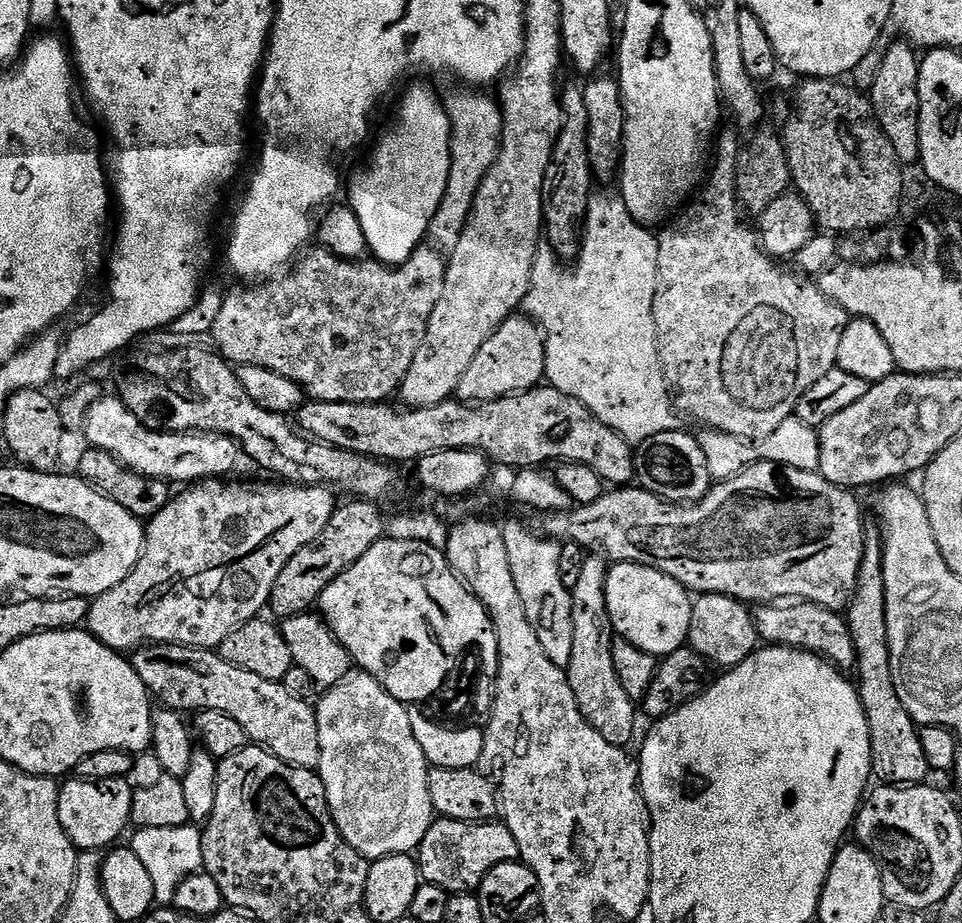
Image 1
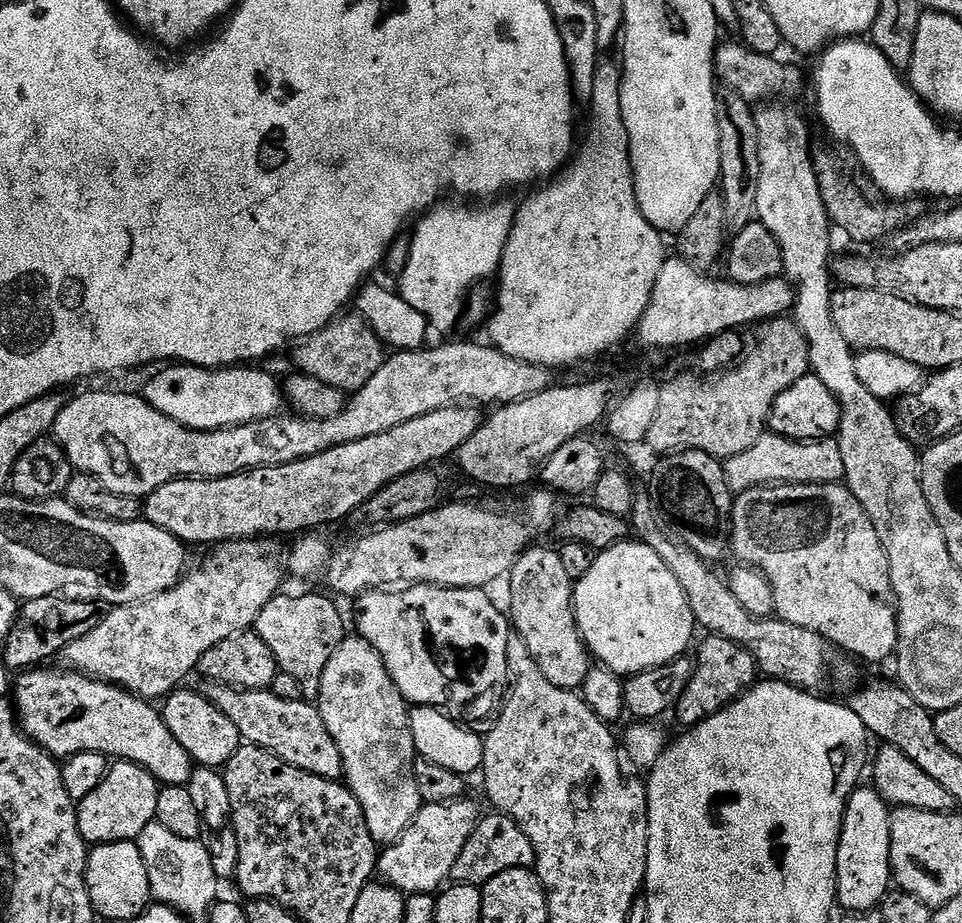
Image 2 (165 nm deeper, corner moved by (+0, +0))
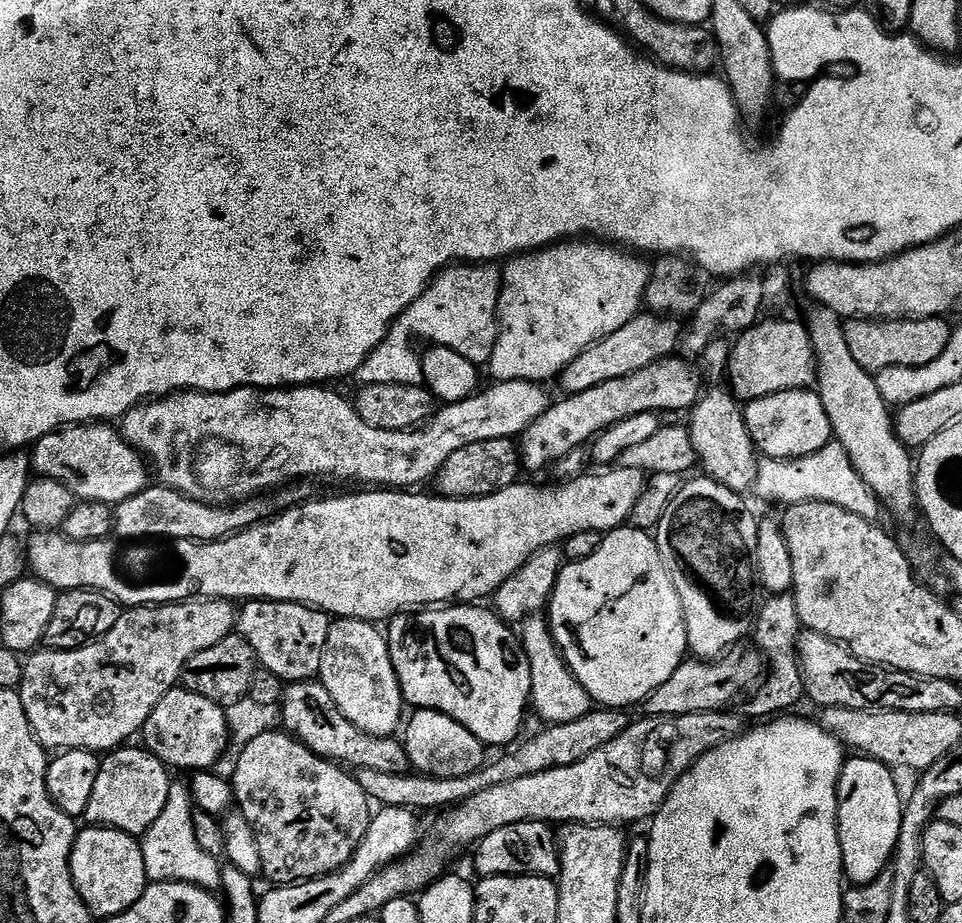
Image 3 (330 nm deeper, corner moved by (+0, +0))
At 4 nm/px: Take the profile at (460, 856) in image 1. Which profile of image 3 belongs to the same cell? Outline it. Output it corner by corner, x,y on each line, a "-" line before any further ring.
527,820
494,830
475,845
477,877
486,876
546,876
560,875
560,841
549,825

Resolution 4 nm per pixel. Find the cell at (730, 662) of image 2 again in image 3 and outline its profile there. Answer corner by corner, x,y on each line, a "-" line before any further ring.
790,594
769,595
760,605
754,629
754,644
766,657
766,679
763,681
764,696
756,696
745,706
743,715
753,716
760,722
777,714
788,714
801,699
805,699
804,679
800,669
800,655
796,653
796,643
800,641
802,625
794,598

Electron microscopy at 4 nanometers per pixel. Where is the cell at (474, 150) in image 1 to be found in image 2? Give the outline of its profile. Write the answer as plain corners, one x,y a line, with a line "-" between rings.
500,198
487,206
472,206
476,208
467,208
464,205
467,203
464,202
456,202
460,204
440,202
435,208
426,212
415,225
416,233
413,234
412,240
410,239
408,244
408,261
398,274
398,280
400,280
398,295
406,302
410,302
410,306
414,306
414,310
421,312
435,331
436,328
440,332
454,331
460,316
462,320
465,315
466,301
469,299
468,291
475,284
480,284
483,280
490,279
491,276
493,279
499,273
506,242
510,238
510,230
514,226
518,207
517,201
508,199
512,198

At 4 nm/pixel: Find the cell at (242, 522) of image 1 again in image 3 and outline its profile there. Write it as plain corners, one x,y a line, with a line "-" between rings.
193,598
178,604
161,604
121,611
118,622
105,636
76,648
73,652
37,650
23,665
24,676
18,691
32,734
46,750
81,748
87,752
107,754
127,745
132,735
144,727
146,718
162,702
170,689
181,683
184,667
194,654
218,646
222,638
233,635
238,608
233,601

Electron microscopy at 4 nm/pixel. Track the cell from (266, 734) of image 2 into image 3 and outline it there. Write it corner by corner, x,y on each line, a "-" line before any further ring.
597,707
588,712
578,722
566,722
565,724
553,724
545,727
545,732
529,738
525,744
517,743
516,752
501,758
497,764
485,763
479,772
463,776
462,778
450,778
440,780
436,776
423,774
381,774
378,770
355,769
354,775
358,786
366,793
369,801
386,808
444,808
462,804
465,800
474,798
476,794
482,794
484,790
490,790
494,786
502,786
504,782
514,782
516,778
530,778
530,774
542,774
546,770
554,770
562,766
574,766
574,762
582,762
582,758
590,758
594,750
602,750
608,742
614,742
630,723
627,711
619,708

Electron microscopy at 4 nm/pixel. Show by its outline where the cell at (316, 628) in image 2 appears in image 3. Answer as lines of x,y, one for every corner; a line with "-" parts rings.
250,600
239,609
235,631
254,650
259,667
288,684
312,682
319,677
326,638
333,617
305,604
281,600

